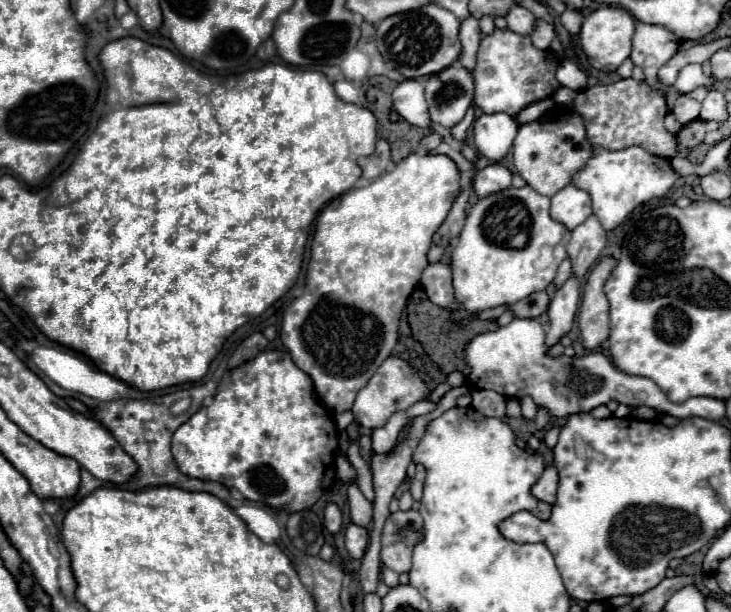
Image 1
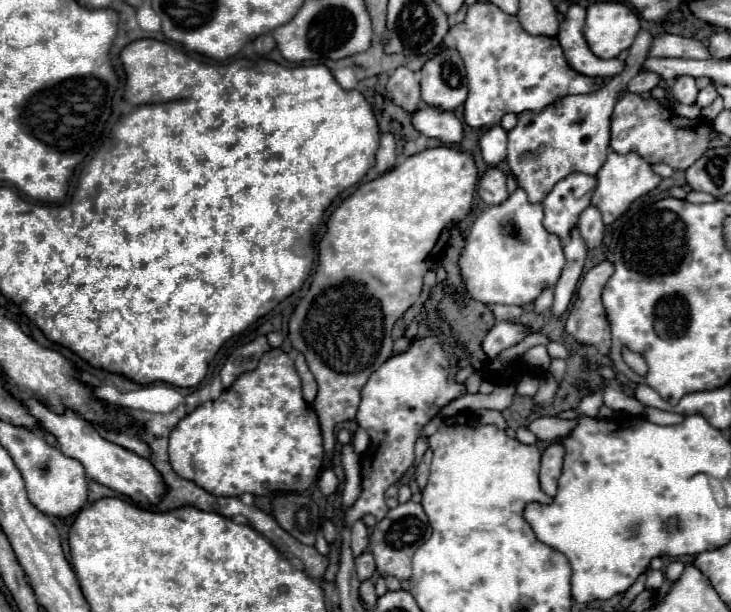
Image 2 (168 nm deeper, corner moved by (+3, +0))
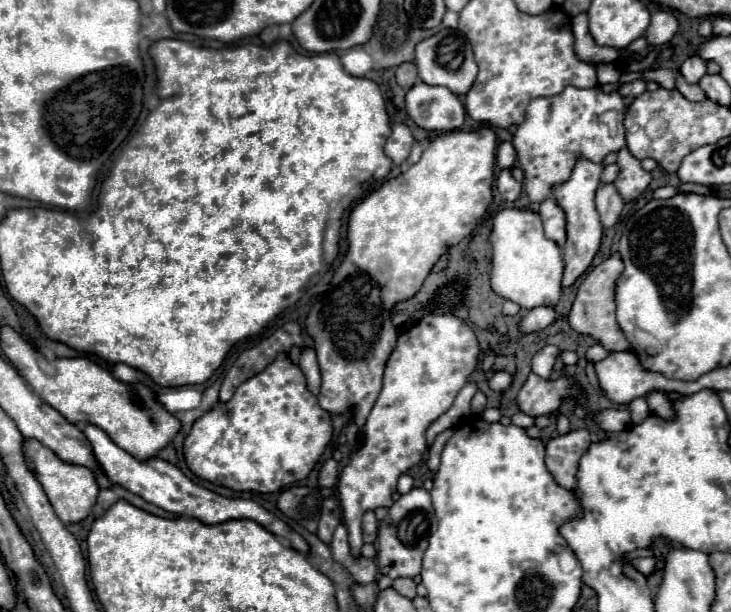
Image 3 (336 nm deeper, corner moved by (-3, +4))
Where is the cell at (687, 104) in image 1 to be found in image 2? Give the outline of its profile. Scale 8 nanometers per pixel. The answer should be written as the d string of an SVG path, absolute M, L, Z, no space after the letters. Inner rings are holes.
M682 76L674 82L672 86L672 96L680 102L680 104L694 104L696 102L696 96L698 96L698 90L696 90L696 84L694 84L694 78L690 76Z

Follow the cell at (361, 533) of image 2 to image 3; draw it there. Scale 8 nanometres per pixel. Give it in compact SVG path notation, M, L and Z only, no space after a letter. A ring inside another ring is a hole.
M366 512L362 520L362 532L364 532L364 542L374 542L378 534L378 520L374 512Z

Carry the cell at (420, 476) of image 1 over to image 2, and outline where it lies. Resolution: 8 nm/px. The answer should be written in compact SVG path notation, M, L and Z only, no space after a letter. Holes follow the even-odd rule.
M426 450L420 466L416 468L416 482L418 482L418 488L422 490L426 486L426 480L428 480L428 468L430 468L430 460L432 460L432 452Z

